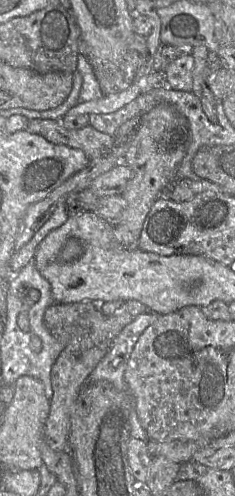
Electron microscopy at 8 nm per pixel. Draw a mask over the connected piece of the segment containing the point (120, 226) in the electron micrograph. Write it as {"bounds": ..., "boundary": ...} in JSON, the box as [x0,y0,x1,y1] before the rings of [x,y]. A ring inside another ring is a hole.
{"bounds":[114,105,189,250],"boundary":[[[157,105],[144,117],[122,161],[133,170],[133,177],[122,193],[126,208],[114,225],[115,238],[123,247],[129,250],[139,248],[145,219],[159,198],[161,190],[178,181],[177,169],[186,154],[189,142],[188,122],[173,106]]]}

